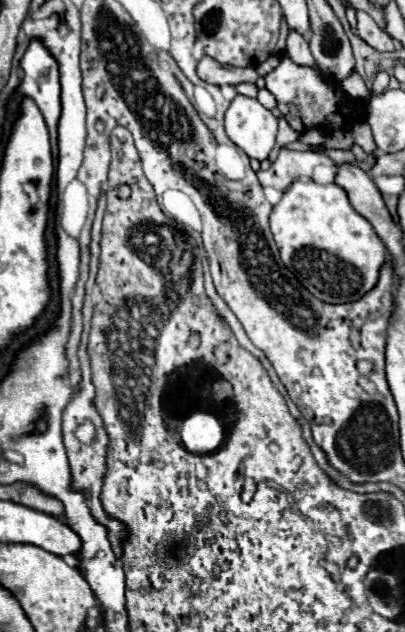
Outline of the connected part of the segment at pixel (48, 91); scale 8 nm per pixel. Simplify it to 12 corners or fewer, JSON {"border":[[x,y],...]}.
{"border":[[38,42],[22,56],[20,94],[40,108],[52,152],[60,118],[58,64]]}

